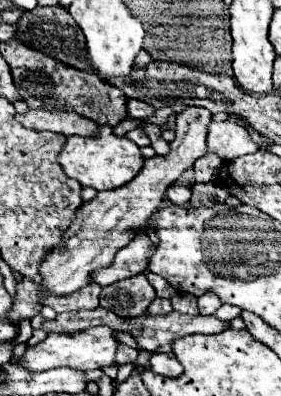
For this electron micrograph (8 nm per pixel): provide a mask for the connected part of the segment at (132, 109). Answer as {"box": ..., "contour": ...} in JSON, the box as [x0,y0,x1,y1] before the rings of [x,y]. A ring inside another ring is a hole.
{"box":[128,99,158,119],"contour":[[[128,99],[128,115],[130,117],[138,117],[138,119],[146,119],[152,117],[158,109],[146,101],[136,101],[136,99]]]}

